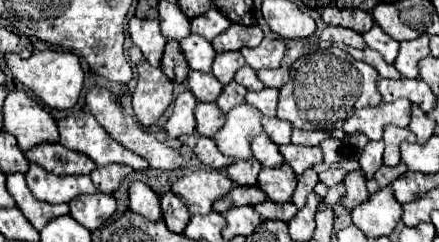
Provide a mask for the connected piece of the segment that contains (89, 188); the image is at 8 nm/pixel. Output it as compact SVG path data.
M35 163L29 165L25 179L31 193L45 203L69 203L79 195L91 195L97 191L89 175L57 177L57 175L49 175L49 171L37 167Z

